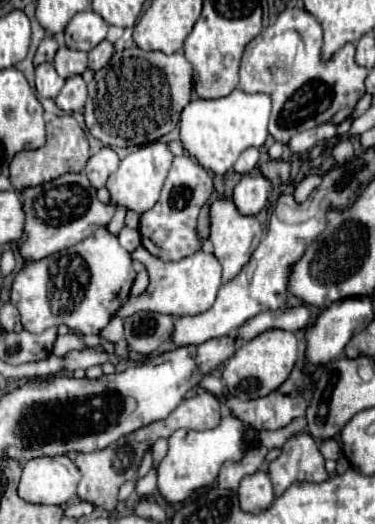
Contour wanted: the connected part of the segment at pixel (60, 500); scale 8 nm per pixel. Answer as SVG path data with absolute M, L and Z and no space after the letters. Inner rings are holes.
M70 452L63 456L55 456L55 458L35 458L35 460L29 460L25 466L23 466L23 474L21 474L21 482L19 482L19 496L25 500L25 502L31 502L31 504L53 504L53 506L61 506L61 504L67 504L73 496L77 496L77 488L79 488L79 470L75 466L75 458L77 454L91 454L81 452Z

